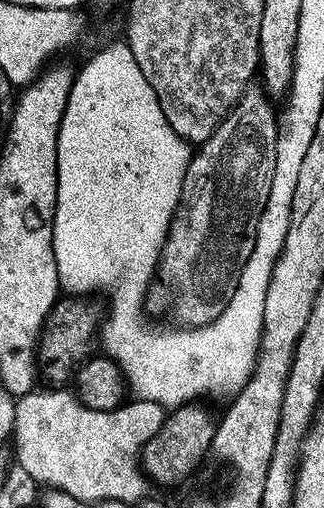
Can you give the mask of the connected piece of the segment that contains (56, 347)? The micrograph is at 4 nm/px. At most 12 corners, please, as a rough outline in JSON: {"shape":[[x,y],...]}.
{"shape":[[56,300],[40,332],[39,372],[64,387],[96,353],[101,312]]}

